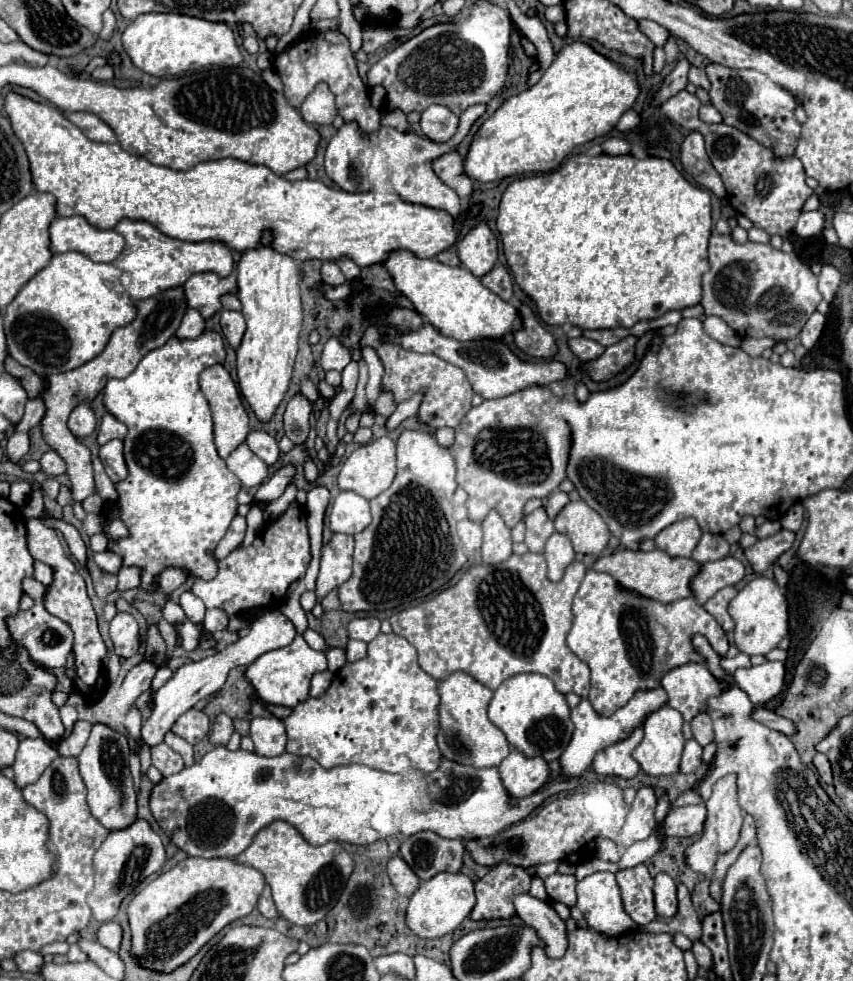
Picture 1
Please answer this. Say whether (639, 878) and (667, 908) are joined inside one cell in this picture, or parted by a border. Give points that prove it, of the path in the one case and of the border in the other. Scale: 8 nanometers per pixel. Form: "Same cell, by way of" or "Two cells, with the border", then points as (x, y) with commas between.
Two cells, with the border (653, 877), (653, 893), (655, 900), (655, 911), (657, 916)

